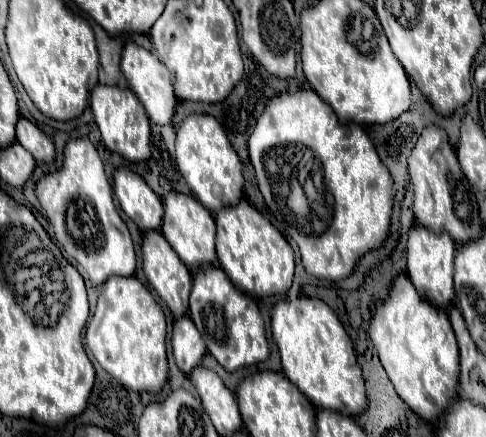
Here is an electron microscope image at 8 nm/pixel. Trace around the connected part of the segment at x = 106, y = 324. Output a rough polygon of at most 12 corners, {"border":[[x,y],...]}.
{"border":[[137,277],[103,283],[85,341],[131,391],[167,381],[165,315]]}

